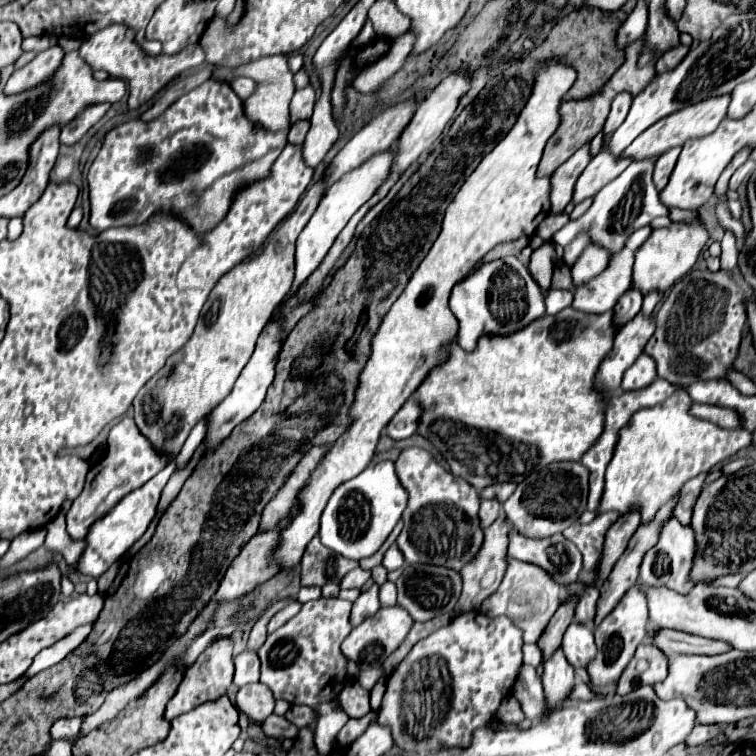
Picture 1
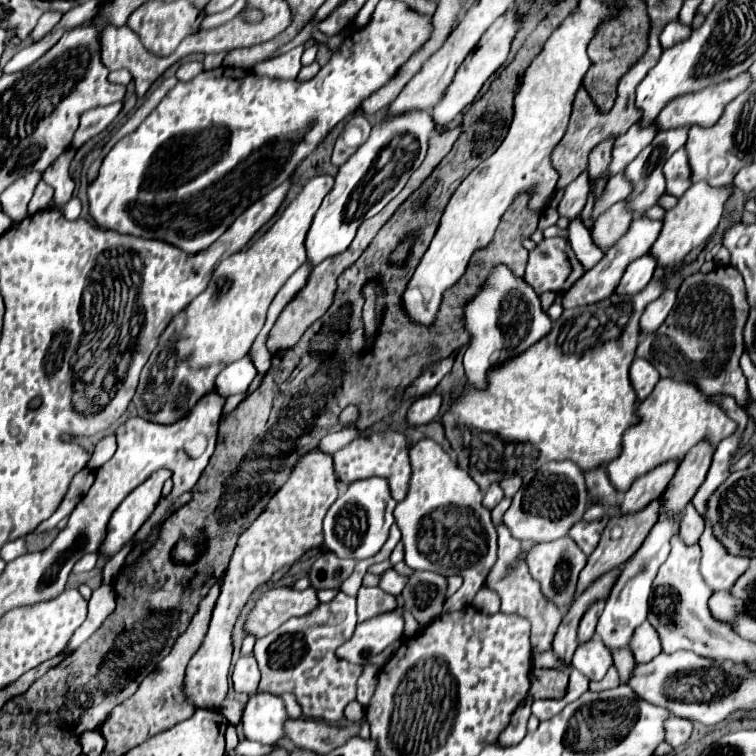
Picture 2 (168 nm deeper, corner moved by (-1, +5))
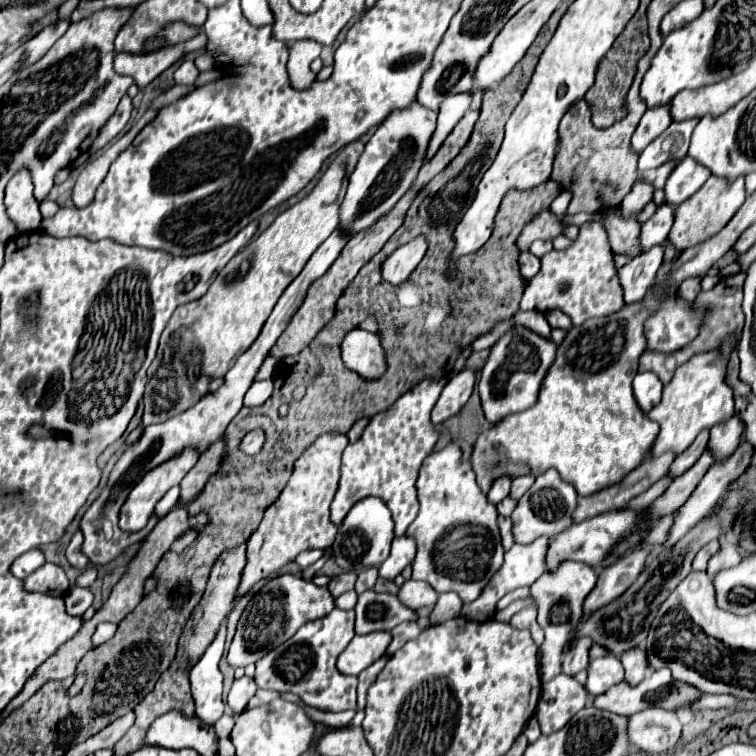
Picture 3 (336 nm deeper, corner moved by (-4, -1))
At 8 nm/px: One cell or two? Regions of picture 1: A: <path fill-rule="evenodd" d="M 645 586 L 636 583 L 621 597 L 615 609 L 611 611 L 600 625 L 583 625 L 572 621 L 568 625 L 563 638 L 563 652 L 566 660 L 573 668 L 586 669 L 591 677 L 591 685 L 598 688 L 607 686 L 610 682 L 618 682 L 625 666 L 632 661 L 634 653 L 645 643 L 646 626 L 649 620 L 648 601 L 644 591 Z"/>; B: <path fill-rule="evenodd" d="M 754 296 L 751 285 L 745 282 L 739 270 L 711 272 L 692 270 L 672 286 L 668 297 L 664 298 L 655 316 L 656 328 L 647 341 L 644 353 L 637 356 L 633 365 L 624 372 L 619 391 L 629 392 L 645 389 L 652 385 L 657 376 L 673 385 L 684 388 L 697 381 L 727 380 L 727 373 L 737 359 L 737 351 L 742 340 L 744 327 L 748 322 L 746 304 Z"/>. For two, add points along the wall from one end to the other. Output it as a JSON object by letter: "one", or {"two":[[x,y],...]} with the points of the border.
{"A":{"two":[[593,627],[596,652],[586,668]]},"B":{"two":[[644,352],[654,361],[655,372],[658,375]]}}

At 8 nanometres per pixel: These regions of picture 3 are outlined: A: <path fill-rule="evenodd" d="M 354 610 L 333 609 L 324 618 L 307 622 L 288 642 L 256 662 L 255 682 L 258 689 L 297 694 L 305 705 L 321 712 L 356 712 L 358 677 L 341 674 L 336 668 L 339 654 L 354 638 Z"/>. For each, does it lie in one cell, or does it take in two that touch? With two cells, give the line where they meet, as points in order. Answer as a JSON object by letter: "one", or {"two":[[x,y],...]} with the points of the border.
{"A":"one"}

